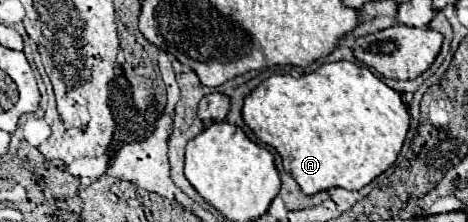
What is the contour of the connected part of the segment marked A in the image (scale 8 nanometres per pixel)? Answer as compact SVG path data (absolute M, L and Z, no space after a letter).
M355 62L323 64L315 72L299 78L273 74L245 98L241 114L253 134L281 154L285 172L309 196L333 186L347 190L361 190L367 186L397 160L411 120L407 106L401 102L401 94L383 84L367 66Z

